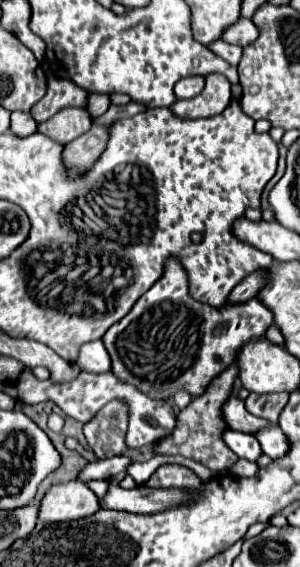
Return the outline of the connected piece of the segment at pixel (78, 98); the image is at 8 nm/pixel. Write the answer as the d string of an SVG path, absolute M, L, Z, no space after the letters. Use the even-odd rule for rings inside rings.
M50 79L46 95L32 107L30 113L36 123L44 123L66 107L88 109L88 97L90 93L86 93L68 79Z

